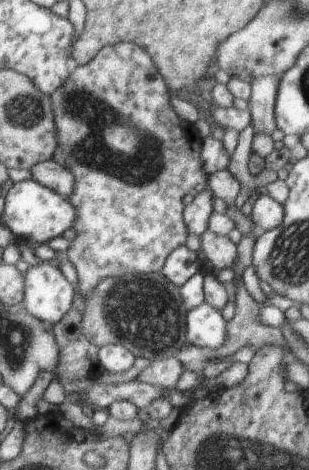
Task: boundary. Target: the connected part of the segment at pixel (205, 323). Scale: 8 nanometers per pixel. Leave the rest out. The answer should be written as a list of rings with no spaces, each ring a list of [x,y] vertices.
[[[208,302],[188,309],[186,321],[187,342],[190,345],[216,350],[226,342],[228,322],[224,320],[222,310],[216,310]]]

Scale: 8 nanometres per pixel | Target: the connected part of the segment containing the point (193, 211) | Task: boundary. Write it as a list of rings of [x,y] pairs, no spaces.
[[[206,187],[202,191],[195,192],[194,200],[184,208],[183,216],[188,228],[188,235],[201,236],[208,231],[208,220],[214,213],[214,192]]]

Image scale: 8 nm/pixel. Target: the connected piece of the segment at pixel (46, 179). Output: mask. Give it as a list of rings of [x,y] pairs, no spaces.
[[[52,159],[36,162],[30,168],[30,172],[32,172],[32,180],[36,180],[38,184],[42,184],[66,198],[74,192],[74,174]]]

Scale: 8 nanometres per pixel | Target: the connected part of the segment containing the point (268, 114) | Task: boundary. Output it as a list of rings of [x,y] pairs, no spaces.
[[[262,76],[251,83],[252,95],[249,99],[251,124],[255,134],[272,133],[277,129],[275,122],[275,103],[281,76]]]

